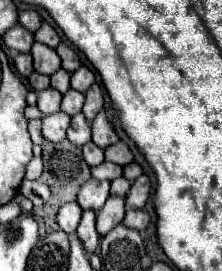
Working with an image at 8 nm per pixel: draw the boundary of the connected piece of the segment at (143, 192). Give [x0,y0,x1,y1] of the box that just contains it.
[125,175,151,209]

